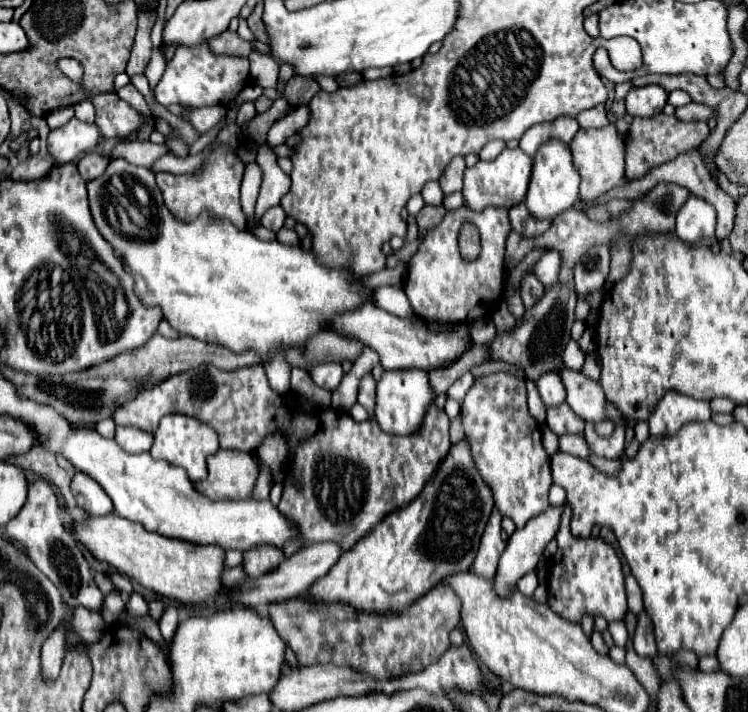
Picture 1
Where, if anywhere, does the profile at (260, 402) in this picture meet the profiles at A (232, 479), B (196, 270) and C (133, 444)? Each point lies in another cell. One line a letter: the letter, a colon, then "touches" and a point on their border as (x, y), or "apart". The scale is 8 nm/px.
A: touches (236, 450)
B: touches (270, 385)
C: touches (135, 427)

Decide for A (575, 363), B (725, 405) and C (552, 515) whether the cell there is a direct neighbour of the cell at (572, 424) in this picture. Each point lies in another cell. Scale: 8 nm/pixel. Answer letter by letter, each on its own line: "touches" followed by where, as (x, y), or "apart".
A: apart
B: apart
C: apart

